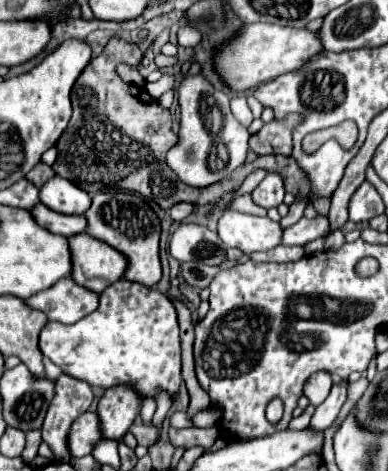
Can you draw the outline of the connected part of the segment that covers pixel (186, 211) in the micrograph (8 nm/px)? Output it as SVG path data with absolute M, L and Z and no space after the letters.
M179 202L179 204L175 204L171 210L169 210L169 214L171 214L171 218L173 220L177 220L177 222L183 222L187 216L191 216L193 214L193 204L187 204L187 202Z

